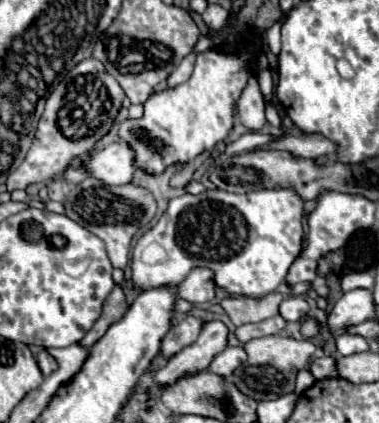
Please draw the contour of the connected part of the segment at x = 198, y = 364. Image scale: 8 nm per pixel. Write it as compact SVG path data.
M209 321L203 325L199 339L175 353L165 367L155 373L155 389L173 385L185 373L197 373L211 365L211 361L229 345L229 329L223 321Z

